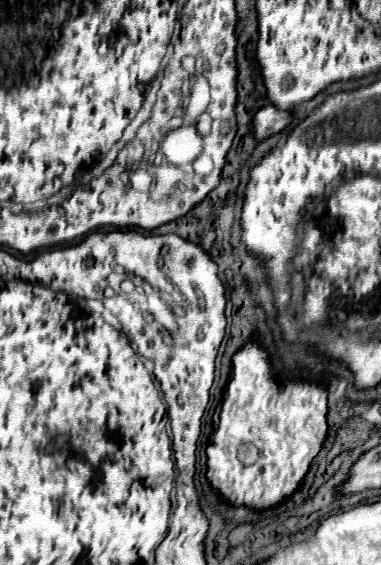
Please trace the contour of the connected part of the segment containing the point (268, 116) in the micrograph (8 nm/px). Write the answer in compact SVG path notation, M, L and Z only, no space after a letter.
M272 103L264 109L260 109L254 115L252 127L254 127L254 135L256 139L268 139L280 131L284 131L288 125L292 123L292 113L290 111L280 111L276 107L272 107Z

